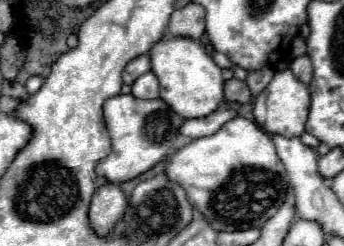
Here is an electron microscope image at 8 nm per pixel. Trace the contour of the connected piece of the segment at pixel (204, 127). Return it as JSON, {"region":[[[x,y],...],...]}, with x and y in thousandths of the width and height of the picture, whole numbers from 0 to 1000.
{"region":[[[640,439],[628,455],[616,455],[599,480],[570,480],[570,488],[535,488],[523,512],[523,545],[547,553],[547,561],[587,561],[587,553],[610,553],[622,545],[651,496],[663,496],[669,480],[680,480],[686,455],[663,447],[663,439]]]}

